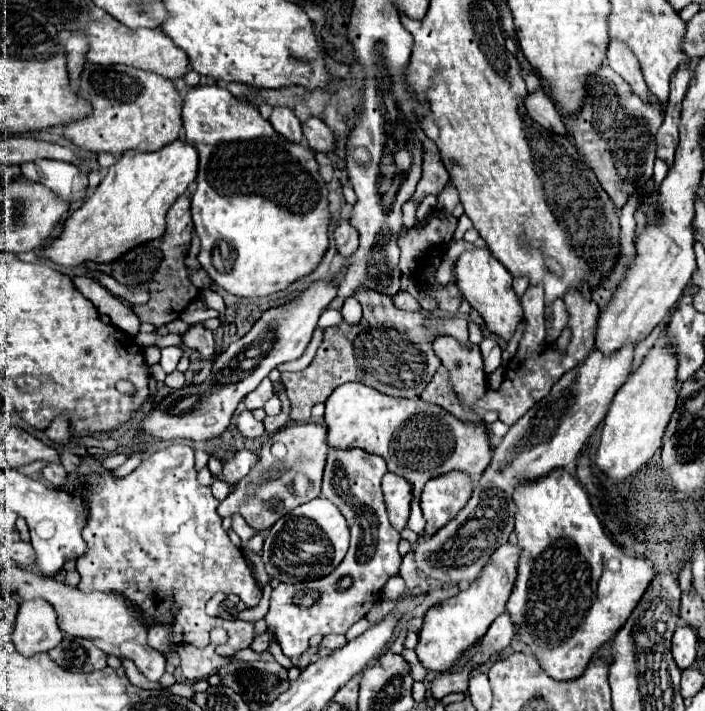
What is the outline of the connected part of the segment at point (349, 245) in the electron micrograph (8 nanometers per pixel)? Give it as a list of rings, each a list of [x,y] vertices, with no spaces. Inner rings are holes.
[[[339,218],[337,224],[335,224],[335,244],[337,244],[337,250],[343,254],[343,256],[351,256],[357,246],[359,246],[359,236],[357,236],[357,230],[349,224],[349,220],[345,218]]]

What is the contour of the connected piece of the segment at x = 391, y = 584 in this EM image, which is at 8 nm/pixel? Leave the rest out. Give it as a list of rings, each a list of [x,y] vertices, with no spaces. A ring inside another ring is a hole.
[[[395,576],[393,580],[389,580],[383,588],[383,596],[387,600],[397,600],[397,596],[401,596],[405,590],[405,580],[401,576]]]

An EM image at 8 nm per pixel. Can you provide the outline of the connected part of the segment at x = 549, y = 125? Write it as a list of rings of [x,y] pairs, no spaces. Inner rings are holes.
[[[541,88],[525,98],[525,108],[527,108],[527,114],[529,114],[535,122],[539,122],[543,128],[547,128],[547,130],[551,130],[551,132],[555,132],[555,134],[569,136],[569,132],[567,132],[567,128],[563,126],[557,110],[555,110],[555,106],[553,106],[553,102],[549,100],[549,96],[547,96]]]

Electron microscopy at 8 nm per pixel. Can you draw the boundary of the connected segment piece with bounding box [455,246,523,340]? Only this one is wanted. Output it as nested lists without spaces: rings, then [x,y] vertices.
[[[475,246],[473,250],[467,250],[459,256],[459,260],[455,262],[455,276],[457,276],[457,286],[459,286],[461,294],[483,316],[487,328],[491,332],[499,334],[501,338],[509,340],[513,336],[519,320],[523,320],[523,308],[511,288],[513,278],[509,274],[509,270],[497,258],[493,258],[487,248]]]

